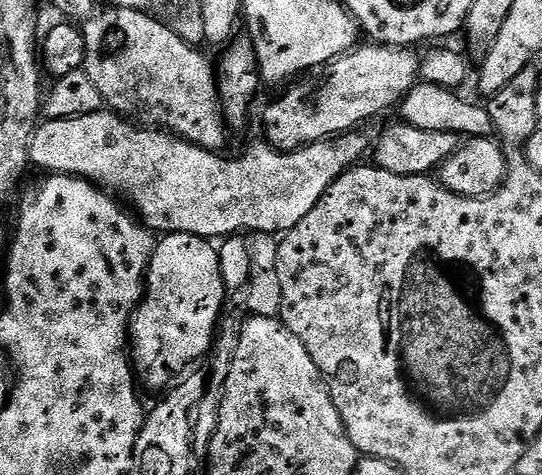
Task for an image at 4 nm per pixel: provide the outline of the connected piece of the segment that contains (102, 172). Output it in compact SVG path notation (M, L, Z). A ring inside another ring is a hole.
M101 108L93 114L41 121L30 140L28 161L35 169L37 166L40 170L48 170L44 172L49 175L69 174L71 178L85 178L101 190L119 196L149 230L161 235L186 232L209 240L224 240L250 230L280 236L293 230L302 216L326 196L330 184L357 165L367 150L369 153L370 138L368 142L367 136L360 133L341 134L335 140L315 142L291 152L275 150L267 141L259 140L235 162L232 158L223 158L223 153L198 148L167 130L141 126Z

